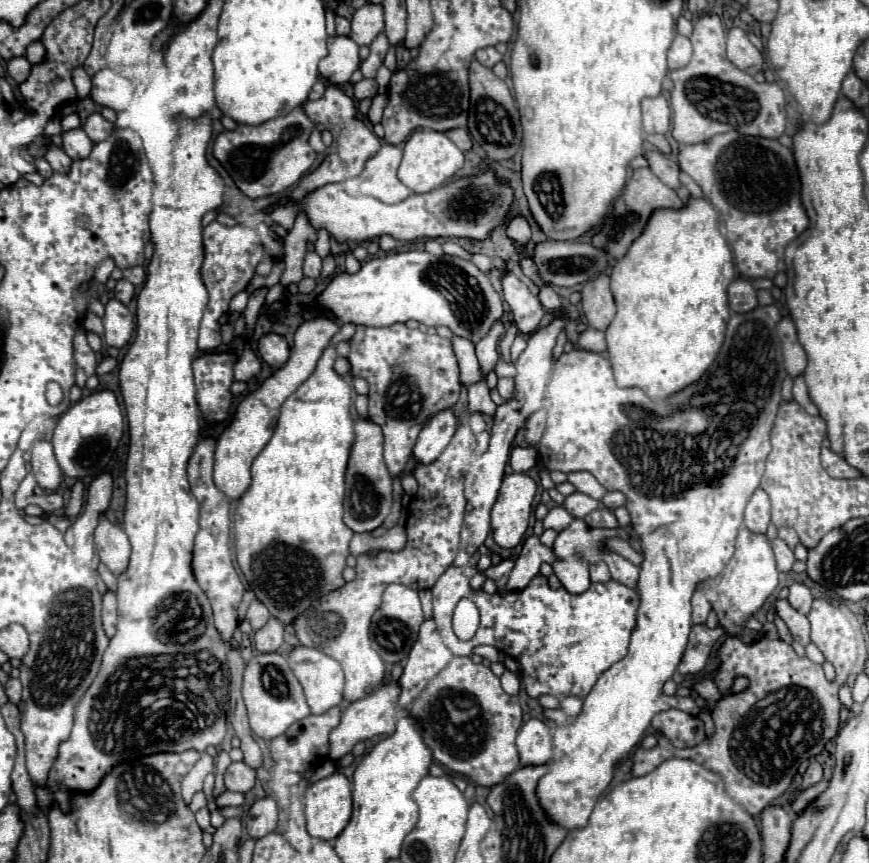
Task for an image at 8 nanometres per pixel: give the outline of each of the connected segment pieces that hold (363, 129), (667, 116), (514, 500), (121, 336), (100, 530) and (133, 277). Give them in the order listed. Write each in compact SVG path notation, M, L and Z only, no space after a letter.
M329 84L325 94L319 100L305 100L303 102L303 110L309 116L309 120L313 120L315 124L337 124L339 126L339 136L337 136L337 154L341 156L345 168L347 168L347 176L357 176L365 162L381 148L381 140L373 134L373 130L359 118L359 110L355 106L355 100L349 98L341 88Z
M665 96L643 100L643 130L645 134L665 134L671 124L671 108Z
M525 474L505 476L497 502L491 508L491 532L501 548L515 548L521 542L535 490L535 482Z
M111 298L105 306L105 342L115 348L123 348L129 344L133 330L135 330L135 320L131 312L127 310L125 304L121 304L117 298Z
M105 514L99 516L99 524L95 528L95 550L99 560L113 572L121 574L127 568L131 544L121 526L115 526L107 520Z
M141 266L125 268L125 270L123 270L123 276L125 276L125 280L129 280L131 284L139 286L139 284L143 284L143 280L145 280L145 270L143 270Z

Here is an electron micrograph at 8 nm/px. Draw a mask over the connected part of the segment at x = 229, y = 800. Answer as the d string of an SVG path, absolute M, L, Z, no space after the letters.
M225 790L217 796L217 806L241 806L241 804L243 804L243 794Z

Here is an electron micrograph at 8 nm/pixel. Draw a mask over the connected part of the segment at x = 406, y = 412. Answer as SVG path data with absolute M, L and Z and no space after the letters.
M393 324L389 328L369 328L357 326L357 332L351 340L351 354L349 362L353 368L353 376L361 376L369 382L369 418L383 426L385 434L385 464L393 478L397 478L409 462L411 450L419 436L421 428L425 426L439 410L453 408L459 400L461 384L459 384L459 368L457 358L453 354L451 342L437 334L425 334L421 330L411 330L405 324Z

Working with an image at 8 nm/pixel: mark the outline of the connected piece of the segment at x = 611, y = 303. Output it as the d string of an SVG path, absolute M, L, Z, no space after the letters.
M601 274L595 280L589 280L581 292L583 292L581 308L589 326L595 330L607 330L607 326L611 324L617 312L615 300L609 288L609 276Z

